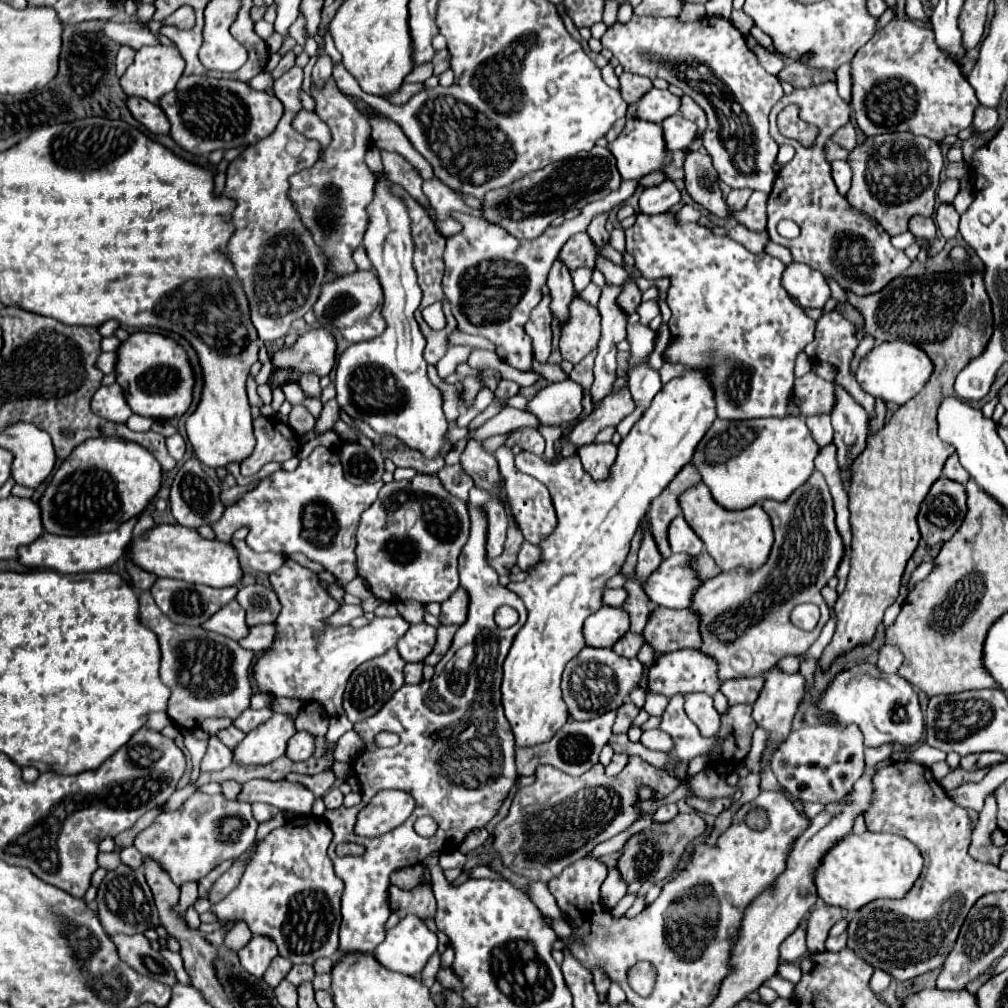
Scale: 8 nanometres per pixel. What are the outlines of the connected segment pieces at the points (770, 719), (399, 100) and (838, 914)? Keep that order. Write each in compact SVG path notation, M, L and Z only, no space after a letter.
M772 668L768 674L766 674L766 684L758 696L758 700L754 702L754 710L752 710L752 718L754 722L768 730L768 742L766 742L766 748L762 752L762 770L770 764L772 760L772 754L774 750L786 740L786 734L790 734L790 728L792 728L792 718L794 718L794 712L798 708L798 702L804 694L804 676L798 672L798 674L786 674L786 672L780 672L778 668Z
M423 83L403 84L397 92L393 93L386 99L390 100L390 102L395 105L402 105L405 104L414 94L417 94L423 89Z
M822 906L810 912L808 920L806 920L806 946L808 952L818 954L824 952L824 942L828 938L830 928L834 926L836 920L846 918L848 912L844 908L836 908L836 906Z

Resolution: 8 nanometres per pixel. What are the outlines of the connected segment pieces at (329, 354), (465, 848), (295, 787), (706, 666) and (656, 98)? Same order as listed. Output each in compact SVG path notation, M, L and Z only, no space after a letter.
M314 328L304 332L292 348L282 348L274 354L276 366L274 384L282 386L288 380L298 380L302 372L328 376L336 364L336 338L328 328Z
M486 828L475 829L467 836L464 842L460 845L459 851L466 855L469 852L482 846L488 839L489 833Z
M250 780L242 784L242 790L236 798L238 802L264 802L272 804L284 812L294 812L298 816L310 814L314 804L314 794L306 790L302 784L294 784L288 780Z
M684 648L660 656L660 660L650 668L650 678L648 678L648 690L664 696L688 694L688 692L704 692L714 696L720 684L722 682L718 680L718 662L712 656L706 656L704 652L692 648Z
M652 88L638 104L630 104L628 118L642 118L648 122L662 122L668 116L680 112L680 98L674 96L670 90Z

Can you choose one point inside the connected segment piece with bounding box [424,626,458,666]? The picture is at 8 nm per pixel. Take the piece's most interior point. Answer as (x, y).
(445, 633)

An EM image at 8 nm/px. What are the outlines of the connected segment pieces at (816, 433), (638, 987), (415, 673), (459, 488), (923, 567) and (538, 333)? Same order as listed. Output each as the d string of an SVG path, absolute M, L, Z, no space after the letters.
M828 414L806 418L806 426L810 428L810 432L812 432L814 440L820 444L820 448L824 448L826 444L832 442L832 438L834 438L834 430L832 430L830 416L828 416Z
M639 962L629 971L629 985L640 996L648 996L654 990L656 968L648 962Z
M422 662L406 664L404 680L406 680L406 684L420 684L422 682Z
M458 464L445 465L438 473L438 476L446 490L460 500L467 501L469 491L474 482L466 474L462 466Z
M922 562L914 572L912 572L912 576L910 576L910 580L908 580L908 590L912 590L914 588L914 584L918 584L920 580L924 580L928 574L930 574L930 570L932 570L932 562Z
M544 296L540 304L532 310L530 322L526 324L526 332L532 338L532 346L534 346L534 358L542 364L546 364L550 356L550 340L552 340L552 332L550 332L552 312L548 306L550 306L550 296Z

